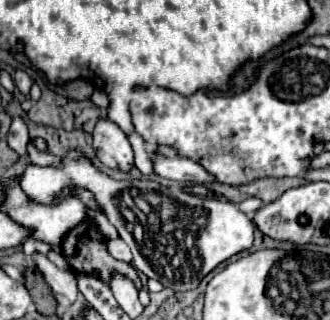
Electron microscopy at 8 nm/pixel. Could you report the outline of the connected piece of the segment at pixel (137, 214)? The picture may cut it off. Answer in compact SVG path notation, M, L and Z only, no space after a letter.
M77 151L63 157L63 163L63 169L35 167L29 163L21 177L23 191L33 201L47 205L57 203L57 193L61 193L63 187L73 191L75 185L81 185L93 191L107 219L119 229L121 239L131 247L133 267L149 279L161 281L175 293L197 289L201 277L209 275L217 265L253 247L255 227L235 203L187 195L155 181L111 179L109 175L97 171Z

